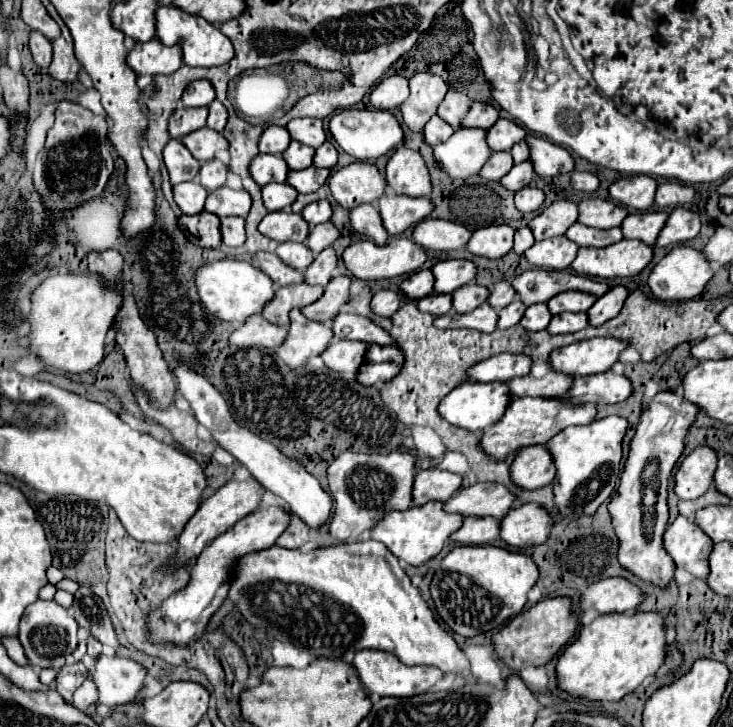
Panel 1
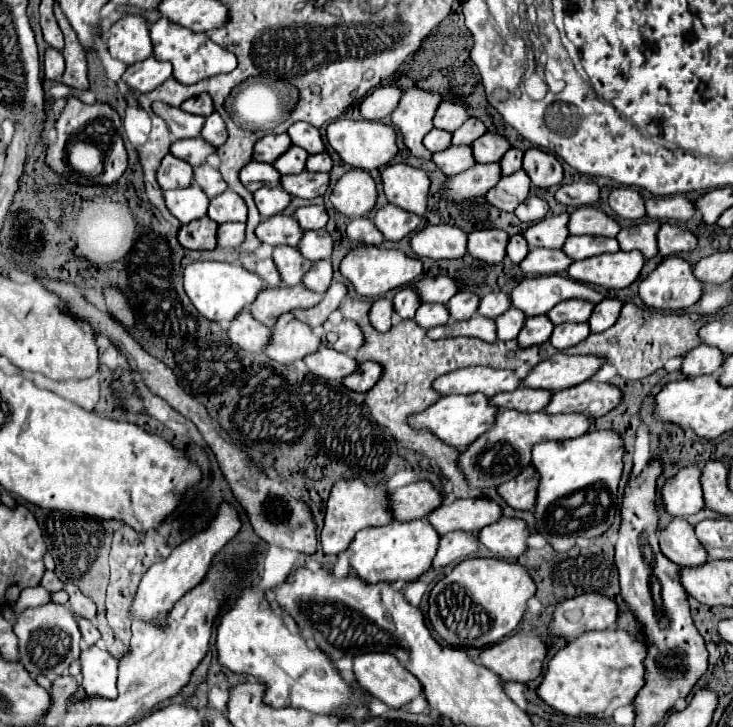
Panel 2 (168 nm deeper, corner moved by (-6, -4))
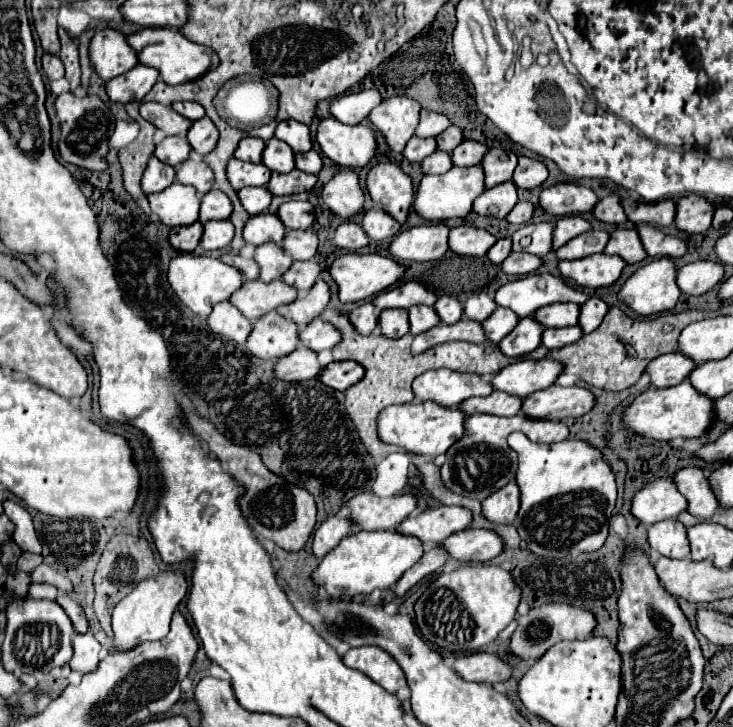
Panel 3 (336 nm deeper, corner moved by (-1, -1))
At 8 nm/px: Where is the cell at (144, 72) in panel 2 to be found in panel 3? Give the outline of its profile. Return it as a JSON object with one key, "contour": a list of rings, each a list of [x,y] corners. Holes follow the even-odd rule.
{"contour":[[[138,64],[130,72],[106,82],[106,94],[110,102],[118,102],[118,104],[140,102],[156,84],[156,80],[158,80],[158,72],[154,68],[146,68]]]}

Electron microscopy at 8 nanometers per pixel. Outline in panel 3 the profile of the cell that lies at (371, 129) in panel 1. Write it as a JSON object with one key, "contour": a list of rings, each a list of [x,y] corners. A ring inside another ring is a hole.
{"contour":[[[326,118],[318,124],[316,142],[326,158],[338,166],[366,166],[376,152],[374,130],[362,124],[348,126],[336,118]]]}

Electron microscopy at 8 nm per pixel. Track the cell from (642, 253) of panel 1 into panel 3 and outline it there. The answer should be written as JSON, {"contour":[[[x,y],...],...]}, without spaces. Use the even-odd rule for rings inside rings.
{"contour":[[[594,254],[580,260],[560,260],[558,270],[564,278],[574,280],[582,288],[602,288],[610,286],[620,278],[620,272],[624,268],[624,260],[618,256],[606,256]]]}

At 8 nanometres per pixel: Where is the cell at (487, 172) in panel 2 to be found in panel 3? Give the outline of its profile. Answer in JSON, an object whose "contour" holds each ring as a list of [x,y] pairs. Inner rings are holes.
{"contour":[[[480,166],[470,168],[450,168],[446,174],[440,176],[424,176],[416,200],[412,204],[414,212],[424,220],[448,220],[448,218],[464,218],[472,210],[472,202],[476,196],[484,192],[484,174]]]}

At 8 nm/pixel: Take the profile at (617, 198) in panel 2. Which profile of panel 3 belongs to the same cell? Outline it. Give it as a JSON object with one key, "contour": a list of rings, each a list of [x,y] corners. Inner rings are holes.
{"contour":[[[610,194],[596,204],[594,216],[596,216],[596,220],[606,222],[606,224],[624,224],[626,222],[626,214],[624,214],[624,210],[620,206],[620,198],[616,194]]]}

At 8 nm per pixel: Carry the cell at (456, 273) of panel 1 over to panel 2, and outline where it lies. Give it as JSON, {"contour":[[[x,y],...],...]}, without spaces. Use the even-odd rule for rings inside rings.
{"contour":[[[447,275],[425,277],[415,283],[415,289],[423,303],[447,303],[459,291],[455,279]]]}

